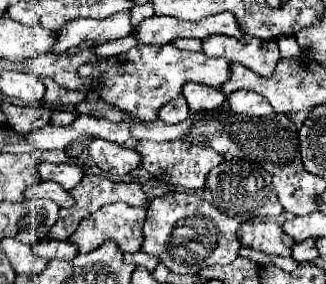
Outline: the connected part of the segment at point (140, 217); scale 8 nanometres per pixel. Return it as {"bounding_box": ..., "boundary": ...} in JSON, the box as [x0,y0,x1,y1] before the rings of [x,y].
{"bounding_box":[69,203,147,253],"boundary":[[[109,203],[103,205],[103,209],[99,209],[97,213],[93,213],[91,217],[83,219],[79,229],[69,237],[71,243],[75,243],[79,247],[81,253],[89,253],[91,249],[99,247],[103,241],[115,241],[117,247],[125,253],[135,253],[141,249],[143,243],[143,223],[147,219],[147,209],[145,207],[131,207],[127,203]]]}

